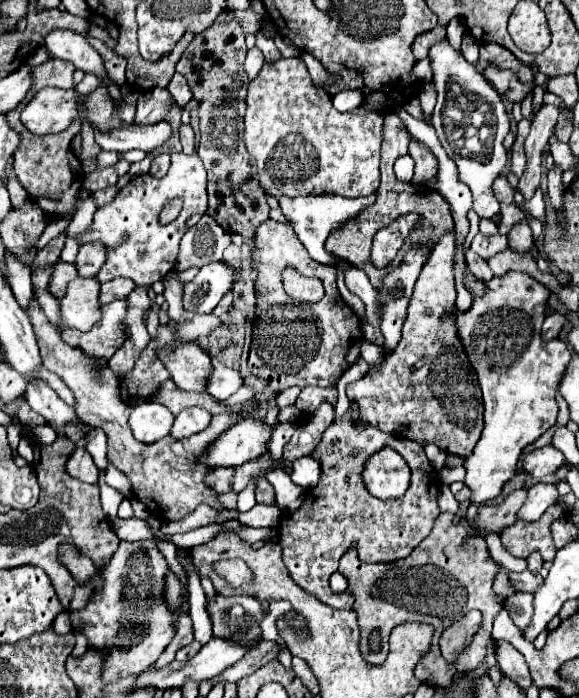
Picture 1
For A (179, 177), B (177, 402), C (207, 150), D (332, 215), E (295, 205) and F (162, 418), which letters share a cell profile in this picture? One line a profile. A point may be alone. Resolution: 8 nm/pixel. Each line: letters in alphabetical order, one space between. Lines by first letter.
A
B
C
D E
F

